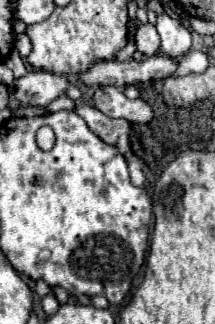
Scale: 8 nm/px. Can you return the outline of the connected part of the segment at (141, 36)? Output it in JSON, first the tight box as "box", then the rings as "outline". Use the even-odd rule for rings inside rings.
{"box":[136,24,160,56],"outline":[[[142,24],[136,30],[136,48],[144,56],[154,56],[160,50],[160,36],[152,24]]]}

